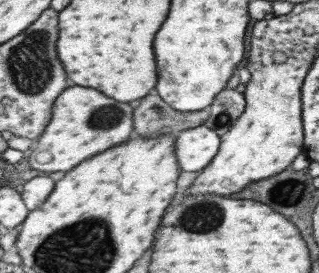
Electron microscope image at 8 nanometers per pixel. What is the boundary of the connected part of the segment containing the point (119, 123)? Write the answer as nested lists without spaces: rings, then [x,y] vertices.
[[[73,86],[58,96],[51,124],[24,163],[34,170],[64,175],[81,162],[128,141],[134,131],[134,109],[128,103],[117,102],[99,90]]]

